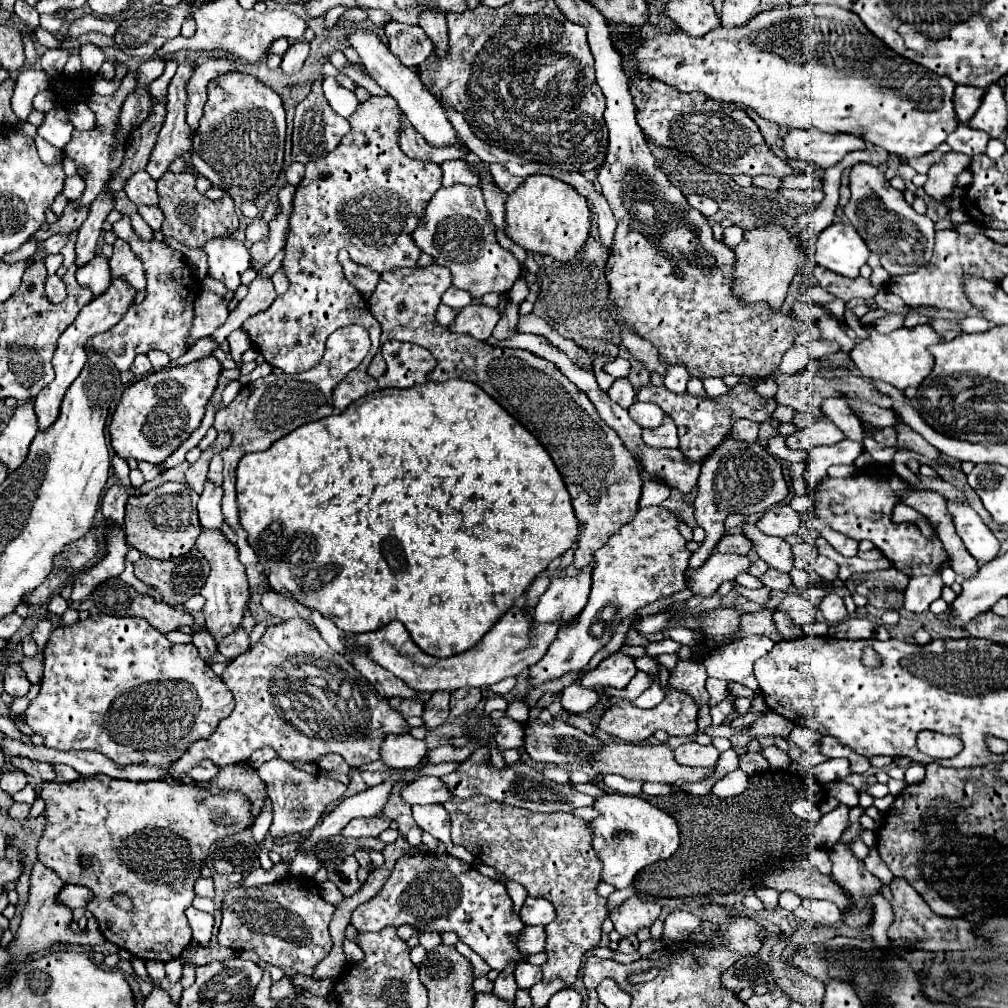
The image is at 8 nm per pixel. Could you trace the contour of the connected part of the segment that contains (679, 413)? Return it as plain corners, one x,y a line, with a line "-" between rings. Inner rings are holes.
741,376
741,382
733,386
725,396
713,396
707,400
699,400
699,396
691,396
689,392
675,394
675,392
669,392
665,386
655,386
651,382
639,390
637,398
641,402
653,402
661,406
661,410
677,422
679,450
691,462
703,462
713,452
713,448
717,448
719,442
723,442
723,438
731,432
731,426
735,420
747,418
751,422
761,424
769,420
773,410
777,408
777,402
773,398
763,398
755,392
755,378
751,376

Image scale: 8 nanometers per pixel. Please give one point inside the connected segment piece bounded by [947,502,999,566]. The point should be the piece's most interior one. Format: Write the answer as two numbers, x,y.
978,539

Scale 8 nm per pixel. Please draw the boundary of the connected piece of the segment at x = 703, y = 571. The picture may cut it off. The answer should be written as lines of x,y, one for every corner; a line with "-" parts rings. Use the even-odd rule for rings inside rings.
713,552
703,566
699,566
695,570
691,570
691,568
687,570
687,574
685,574
687,588
695,596
713,596
721,582
735,580
737,574
749,570
749,564
751,564
751,560
747,556

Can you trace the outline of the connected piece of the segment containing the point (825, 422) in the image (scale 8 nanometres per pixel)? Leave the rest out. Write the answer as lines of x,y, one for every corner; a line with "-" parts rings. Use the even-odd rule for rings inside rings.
821,418
821,420
813,422
811,426
789,436
787,448
809,452
815,446
831,446
831,444
837,444
839,440
843,440
843,438
845,438
845,434
829,418

